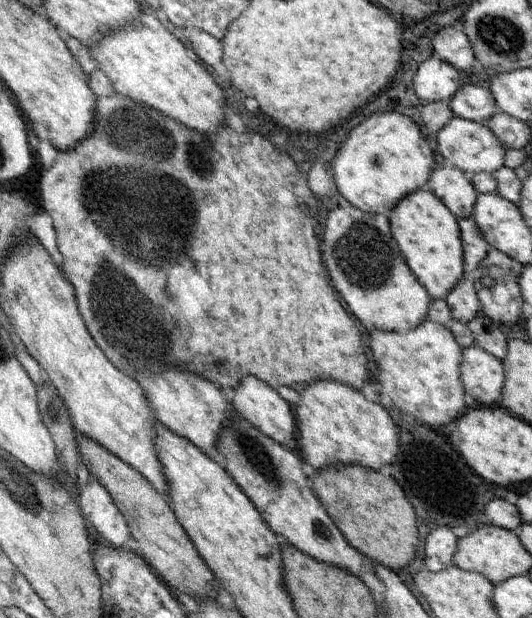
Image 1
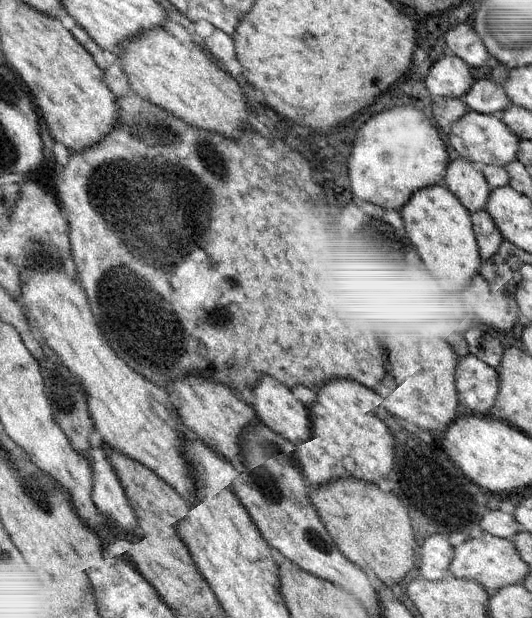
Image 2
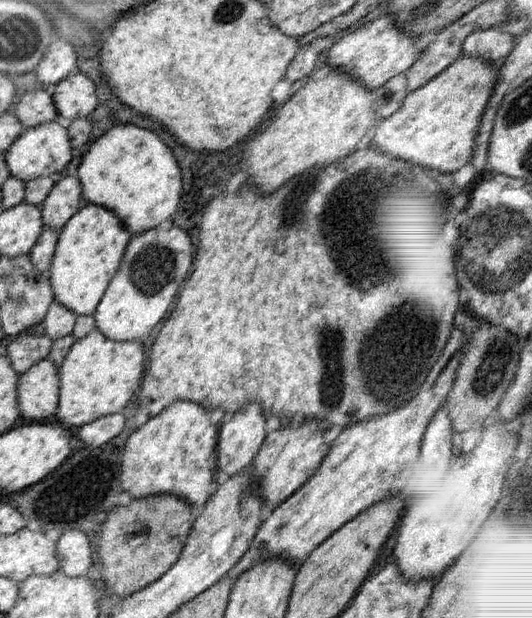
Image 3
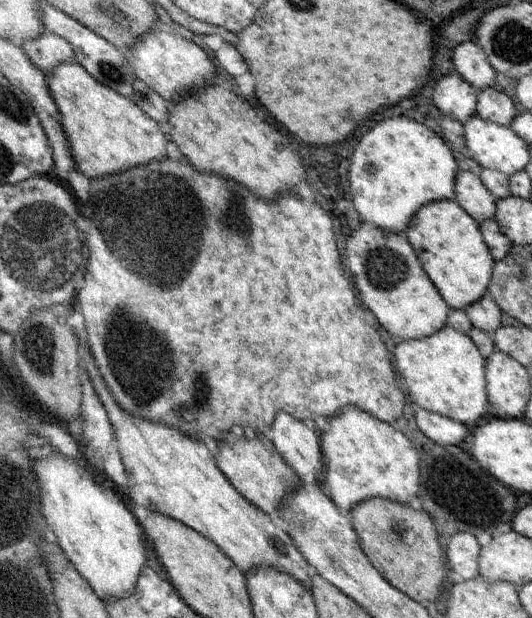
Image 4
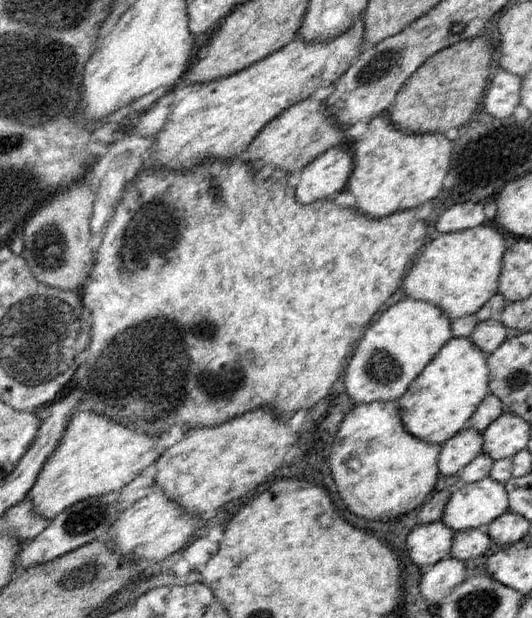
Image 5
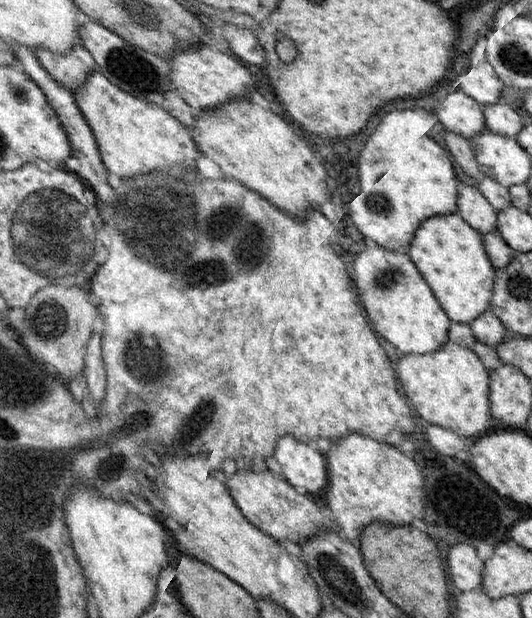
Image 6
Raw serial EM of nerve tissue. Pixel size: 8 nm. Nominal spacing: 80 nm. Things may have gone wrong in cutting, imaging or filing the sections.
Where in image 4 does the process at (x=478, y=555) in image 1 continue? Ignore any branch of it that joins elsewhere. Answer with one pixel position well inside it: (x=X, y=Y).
(x=509, y=558)

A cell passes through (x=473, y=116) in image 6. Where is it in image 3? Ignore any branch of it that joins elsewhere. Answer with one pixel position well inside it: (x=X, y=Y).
(x=77, y=97)

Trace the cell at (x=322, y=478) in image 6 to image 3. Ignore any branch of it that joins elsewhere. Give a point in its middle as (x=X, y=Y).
(x=239, y=440)

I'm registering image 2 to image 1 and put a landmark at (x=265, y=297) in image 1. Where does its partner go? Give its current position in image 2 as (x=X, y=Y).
(x=274, y=290)

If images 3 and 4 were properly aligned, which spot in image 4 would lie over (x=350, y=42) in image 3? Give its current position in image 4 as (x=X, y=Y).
(x=178, y=42)

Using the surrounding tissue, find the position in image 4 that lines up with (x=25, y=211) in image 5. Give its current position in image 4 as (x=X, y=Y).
(x=12, y=370)

